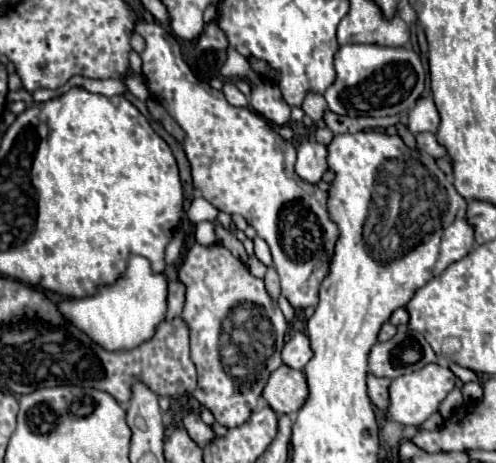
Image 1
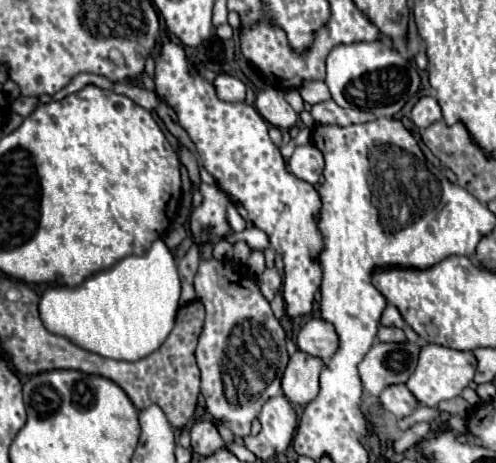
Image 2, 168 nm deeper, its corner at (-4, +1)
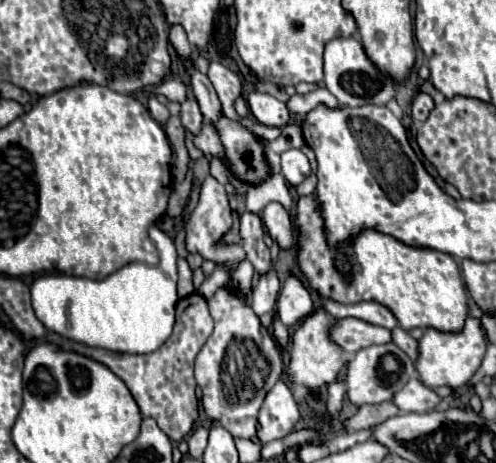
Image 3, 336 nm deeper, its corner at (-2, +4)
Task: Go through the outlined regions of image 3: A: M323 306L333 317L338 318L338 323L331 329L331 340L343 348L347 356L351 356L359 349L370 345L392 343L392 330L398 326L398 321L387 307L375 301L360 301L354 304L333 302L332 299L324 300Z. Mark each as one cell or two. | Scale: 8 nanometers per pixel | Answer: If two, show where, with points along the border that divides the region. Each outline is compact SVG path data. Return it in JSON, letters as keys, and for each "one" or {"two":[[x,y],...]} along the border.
{"A":{"two":[[338,319],[351,316],[385,326],[391,330]]}}

